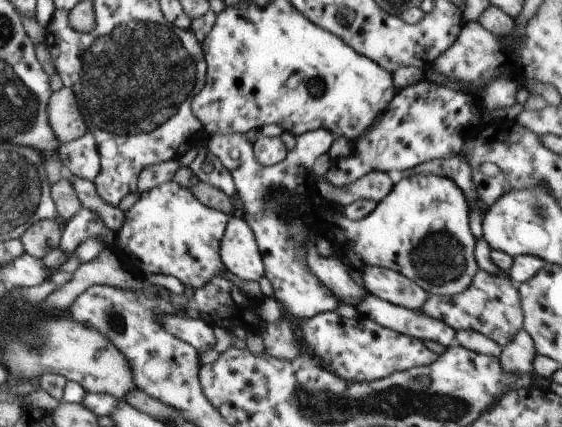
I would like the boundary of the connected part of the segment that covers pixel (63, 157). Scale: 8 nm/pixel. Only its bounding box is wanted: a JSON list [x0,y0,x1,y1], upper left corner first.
[59,132,100,182]

